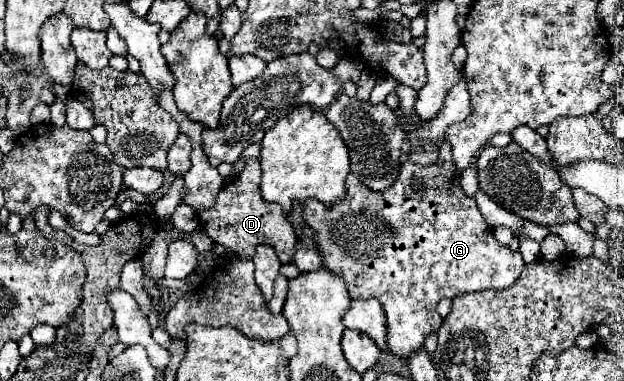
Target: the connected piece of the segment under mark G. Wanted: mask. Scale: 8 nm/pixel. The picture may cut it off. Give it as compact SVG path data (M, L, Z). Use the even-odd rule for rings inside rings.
M458 81L452 91L448 93L448 99L444 101L442 111L428 123L412 129L408 133L408 141L414 143L434 143L438 149L438 159L432 165L416 165L410 161L410 155L406 157L406 161L402 161L400 167L400 175L396 179L396 185L392 185L386 191L372 191L366 185L362 185L362 181L350 173L346 179L346 197L338 201L340 209L344 209L344 217L348 217L348 213L364 213L364 217L368 217L368 221L372 221L372 225L380 225L380 229L384 229L384 233L388 233L388 241L384 241L384 245L380 245L380 253L372 253L372 257L348 257L348 253L344 253L344 249L340 249L340 237L336 237L336 233L332 233L332 217L328 217L328 209L326 205L322 205L316 199L310 199L304 203L304 219L308 223L308 227L314 231L316 235L316 245L318 251L326 263L326 267L334 273L340 275L346 283L346 289L350 293L350 297L376 297L384 309L386 315L386 343L388 343L388 351L400 359L408 359L410 353L416 353L424 347L424 341L430 333L436 333L442 317L438 315L436 307L442 299L452 299L456 295L462 293L472 293L472 291L482 291L482 289L492 289L492 291L500 291L506 289L510 285L516 283L516 279L520 277L522 269L524 269L524 261L520 251L512 251L510 247L502 247L496 239L492 229L488 227L488 223L482 219L478 205L474 199L466 197L462 187L460 187L460 173L452 163L452 153L450 153L450 145L446 143L444 135L446 129L452 123L464 121L468 115L472 113L472 105L470 105L470 95L468 95L468 87L466 81Z

